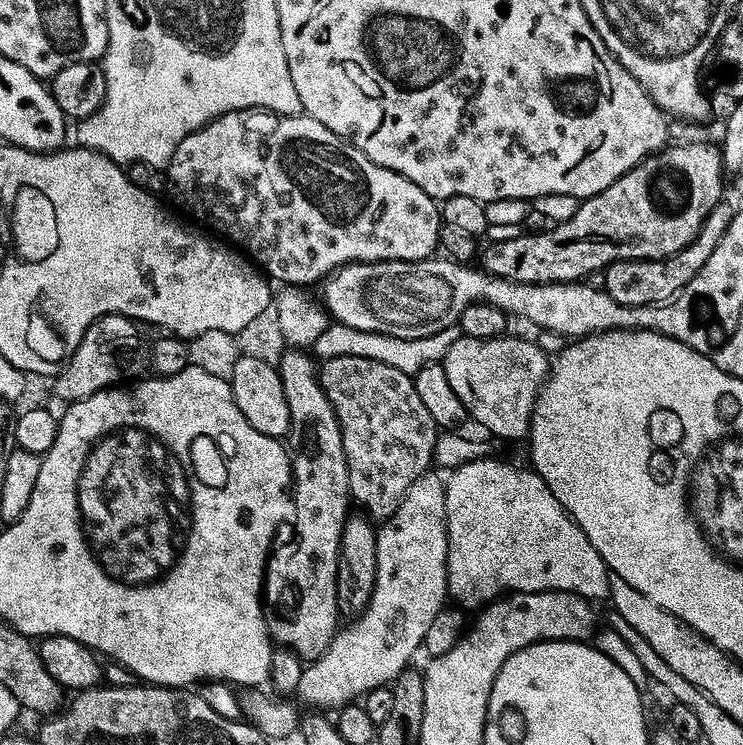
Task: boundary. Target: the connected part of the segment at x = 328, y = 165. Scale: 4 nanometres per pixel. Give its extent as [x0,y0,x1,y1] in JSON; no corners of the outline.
[166,108,442,286]

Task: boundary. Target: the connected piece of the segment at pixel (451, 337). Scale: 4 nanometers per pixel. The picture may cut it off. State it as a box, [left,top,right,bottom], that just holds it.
[312,323,463,376]

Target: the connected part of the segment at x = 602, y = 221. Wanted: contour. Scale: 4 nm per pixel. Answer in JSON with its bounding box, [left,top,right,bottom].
[483,144,726,284]

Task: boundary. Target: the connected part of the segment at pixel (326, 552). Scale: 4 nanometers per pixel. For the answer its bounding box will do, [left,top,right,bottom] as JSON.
[264,350,352,662]

